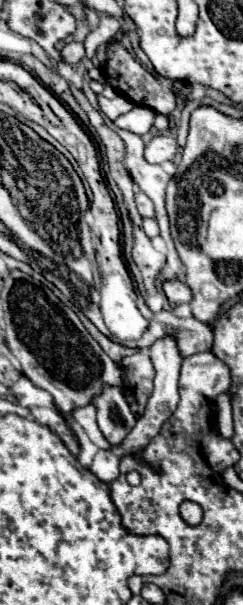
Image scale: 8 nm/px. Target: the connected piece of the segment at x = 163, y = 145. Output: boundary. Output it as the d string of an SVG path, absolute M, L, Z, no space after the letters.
M156 136L152 138L152 142L146 146L144 158L150 164L162 164L166 160L172 160L176 154L176 140L172 136Z

